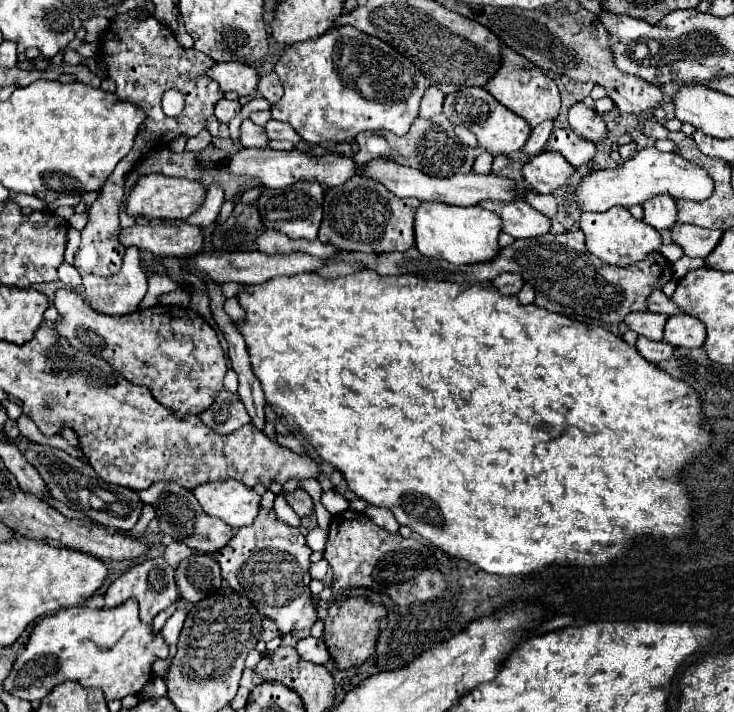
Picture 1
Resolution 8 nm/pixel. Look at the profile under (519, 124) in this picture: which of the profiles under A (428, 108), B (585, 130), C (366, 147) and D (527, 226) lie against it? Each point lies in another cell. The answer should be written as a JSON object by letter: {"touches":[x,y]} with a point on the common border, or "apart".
{"A":{"touches":[442,103]},"B":"apart","C":{"touches":[448,119]},"D":"apart"}

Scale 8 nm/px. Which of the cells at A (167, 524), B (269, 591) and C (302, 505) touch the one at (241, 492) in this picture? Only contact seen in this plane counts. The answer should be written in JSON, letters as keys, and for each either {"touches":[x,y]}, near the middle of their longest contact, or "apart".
{"A":{"touches":[209,514]},"B":{"touches":[250,522]},"C":"apart"}

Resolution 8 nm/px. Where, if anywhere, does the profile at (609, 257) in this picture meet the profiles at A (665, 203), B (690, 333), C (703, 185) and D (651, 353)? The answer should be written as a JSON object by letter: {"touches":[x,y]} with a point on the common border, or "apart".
{"A":{"touches":[650,225]},"B":"apart","C":{"touches":[605,210]},"D":"apart"}

